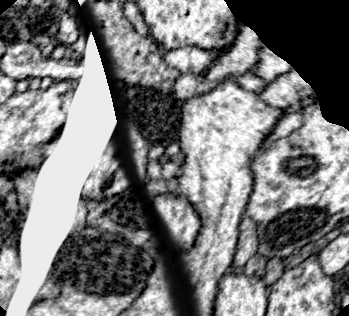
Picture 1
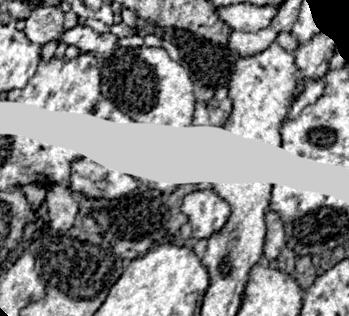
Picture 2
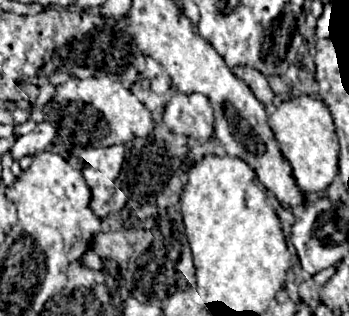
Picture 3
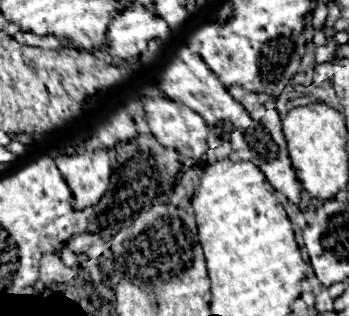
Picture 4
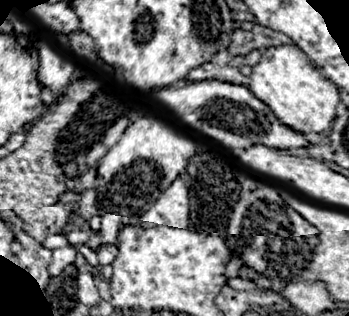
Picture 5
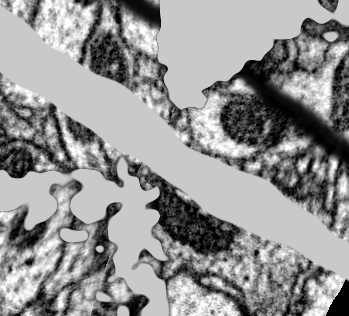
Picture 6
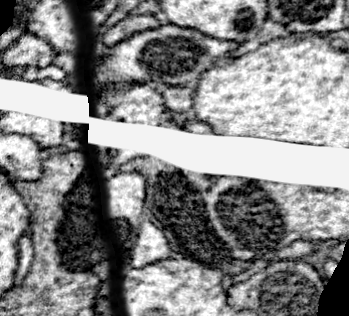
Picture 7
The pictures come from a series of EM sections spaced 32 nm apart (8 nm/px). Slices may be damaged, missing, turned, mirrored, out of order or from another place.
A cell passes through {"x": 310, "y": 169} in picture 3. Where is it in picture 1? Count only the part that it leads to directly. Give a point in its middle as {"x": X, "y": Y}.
{"x": 242, "y": 307}

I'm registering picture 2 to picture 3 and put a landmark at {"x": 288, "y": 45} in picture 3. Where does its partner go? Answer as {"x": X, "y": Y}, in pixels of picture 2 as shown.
{"x": 322, "y": 239}

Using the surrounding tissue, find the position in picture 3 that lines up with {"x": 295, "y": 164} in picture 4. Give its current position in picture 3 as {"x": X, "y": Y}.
{"x": 285, "y": 161}

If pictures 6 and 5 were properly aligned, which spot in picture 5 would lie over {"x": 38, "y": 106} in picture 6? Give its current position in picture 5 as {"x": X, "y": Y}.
{"x": 254, "y": 74}

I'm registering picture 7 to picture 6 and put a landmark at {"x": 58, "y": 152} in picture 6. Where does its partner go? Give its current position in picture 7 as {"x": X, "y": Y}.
{"x": 115, "y": 32}

